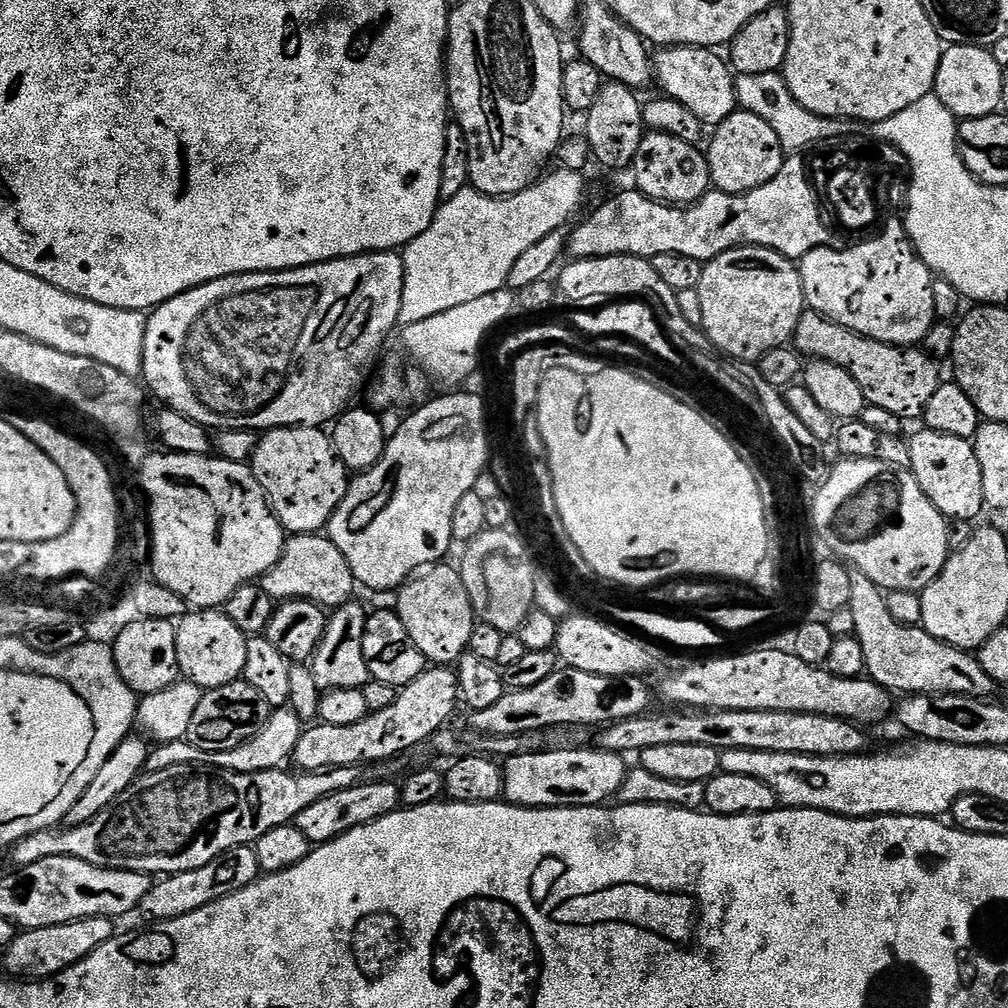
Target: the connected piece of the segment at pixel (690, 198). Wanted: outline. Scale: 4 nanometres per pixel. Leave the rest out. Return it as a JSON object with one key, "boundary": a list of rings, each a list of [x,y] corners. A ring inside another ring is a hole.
{"boundary":[[[648,132],[634,154],[630,172],[636,175],[635,191],[663,204],[696,204],[712,188],[707,155],[697,145],[681,142],[670,134]],[[700,151],[700,152],[699,152]]]}

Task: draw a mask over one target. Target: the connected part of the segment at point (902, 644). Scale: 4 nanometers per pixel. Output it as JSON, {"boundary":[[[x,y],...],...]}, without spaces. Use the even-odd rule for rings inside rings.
{"boundary":[[[854,567],[848,568],[850,574],[850,602],[848,608],[854,614],[854,635],[856,641],[862,646],[862,654],[866,654],[865,673],[875,682],[887,688],[893,694],[919,694],[921,696],[936,696],[942,694],[962,694],[963,696],[982,696],[985,698],[993,695],[998,686],[982,670],[979,659],[973,653],[963,652],[949,644],[943,644],[929,632],[914,624],[903,624],[890,616],[884,601],[885,593],[877,584],[870,582],[862,570]]]}

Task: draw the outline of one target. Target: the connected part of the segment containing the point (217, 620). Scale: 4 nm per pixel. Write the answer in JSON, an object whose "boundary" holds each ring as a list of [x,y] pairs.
{"boundary":[[[192,610],[176,624],[176,653],[180,676],[205,690],[241,679],[249,637],[222,610]]]}

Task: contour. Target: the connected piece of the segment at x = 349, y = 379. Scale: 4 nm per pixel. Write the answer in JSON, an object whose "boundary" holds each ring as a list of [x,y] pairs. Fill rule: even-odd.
{"boundary":[[[396,250],[364,252],[361,256],[327,260],[321,264],[311,264],[305,268],[294,268],[287,272],[244,272],[240,276],[218,278],[214,282],[178,294],[167,300],[165,304],[159,304],[158,307],[151,309],[146,326],[146,342],[144,343],[143,383],[151,395],[153,392],[161,400],[159,403],[163,407],[172,408],[178,414],[198,422],[203,428],[209,430],[226,432],[250,430],[257,434],[263,434],[271,432],[274,428],[320,428],[331,425],[333,421],[343,416],[349,405],[355,401],[352,399],[355,398],[356,391],[360,387],[363,389],[369,383],[370,377],[381,359],[380,351],[383,350],[388,335],[395,328],[397,331],[400,324],[400,311],[402,310],[403,285],[404,258]]]}

